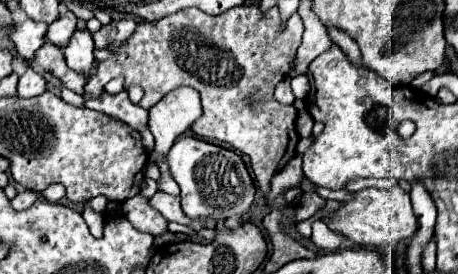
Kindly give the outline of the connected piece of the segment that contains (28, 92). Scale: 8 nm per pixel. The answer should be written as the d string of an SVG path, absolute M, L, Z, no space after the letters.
M28 68L18 80L18 96L22 98L34 98L44 90L46 90L46 80L32 68Z

